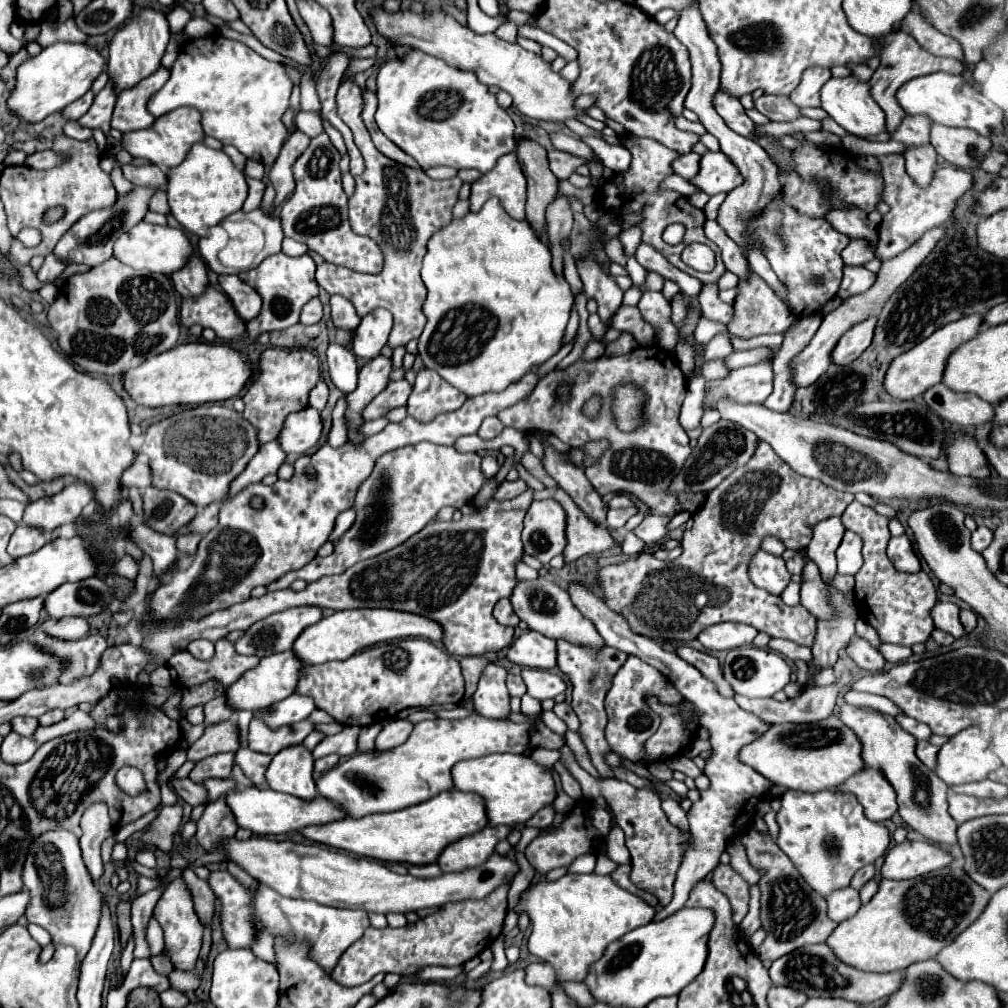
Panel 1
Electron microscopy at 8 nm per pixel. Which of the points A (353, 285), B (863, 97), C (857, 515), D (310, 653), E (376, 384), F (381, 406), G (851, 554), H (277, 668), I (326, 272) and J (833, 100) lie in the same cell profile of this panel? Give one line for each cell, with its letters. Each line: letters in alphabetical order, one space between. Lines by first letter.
A I
B J
C
D
E
F
G
H

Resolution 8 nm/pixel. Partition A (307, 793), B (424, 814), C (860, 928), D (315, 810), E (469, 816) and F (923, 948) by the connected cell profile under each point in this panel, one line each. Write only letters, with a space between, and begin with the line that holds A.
A
B E
C F
D

